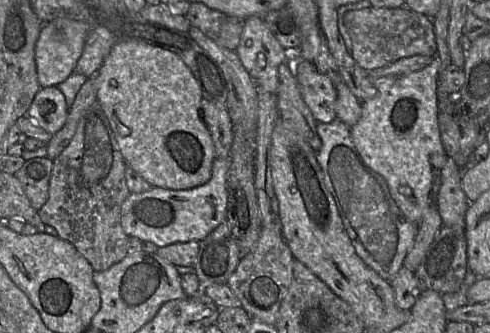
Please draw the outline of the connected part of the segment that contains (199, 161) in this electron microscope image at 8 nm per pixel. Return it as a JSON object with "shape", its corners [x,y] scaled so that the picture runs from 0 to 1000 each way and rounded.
{"shape":[[[239,120],[196,216],[196,303],[214,336],[259,498],[310,562],[390,568],[427,544],[439,477],[431,402],[404,342],[410,267],[390,210],[357,159],[276,120]]]}

